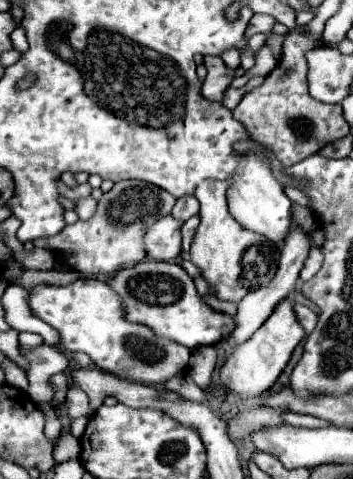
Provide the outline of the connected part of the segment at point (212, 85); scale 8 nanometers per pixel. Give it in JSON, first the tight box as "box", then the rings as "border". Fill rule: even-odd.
{"box":[202,56,234,102],"border":[[[206,56],[204,64],[208,68],[208,76],[202,86],[202,96],[214,102],[222,102],[224,92],[234,80],[234,68],[228,68],[220,56]]]}

